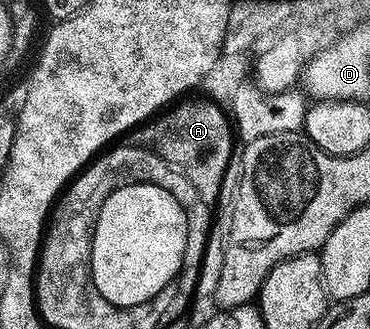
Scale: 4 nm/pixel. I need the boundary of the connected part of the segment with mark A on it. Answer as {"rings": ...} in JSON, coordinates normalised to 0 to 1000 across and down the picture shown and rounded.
{"rings":[[[497,307],[478,310],[443,347],[386,377],[378,392],[381,432],[397,450],[422,456],[427,468],[508,535],[519,562],[538,581],[551,614],[576,626],[595,593],[611,520],[627,483],[632,392],[605,331],[589,350],[568,337],[492,337]]]}

